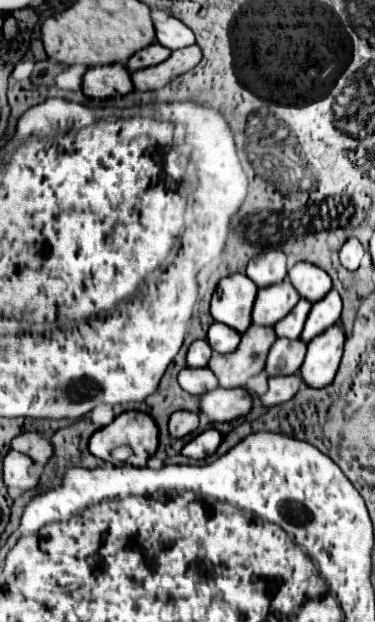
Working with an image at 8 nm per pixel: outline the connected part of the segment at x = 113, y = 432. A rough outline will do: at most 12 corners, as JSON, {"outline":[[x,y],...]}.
{"outline":[[127,411],[89,439],[91,455],[127,445],[131,465],[145,467],[157,449],[157,425]]}

